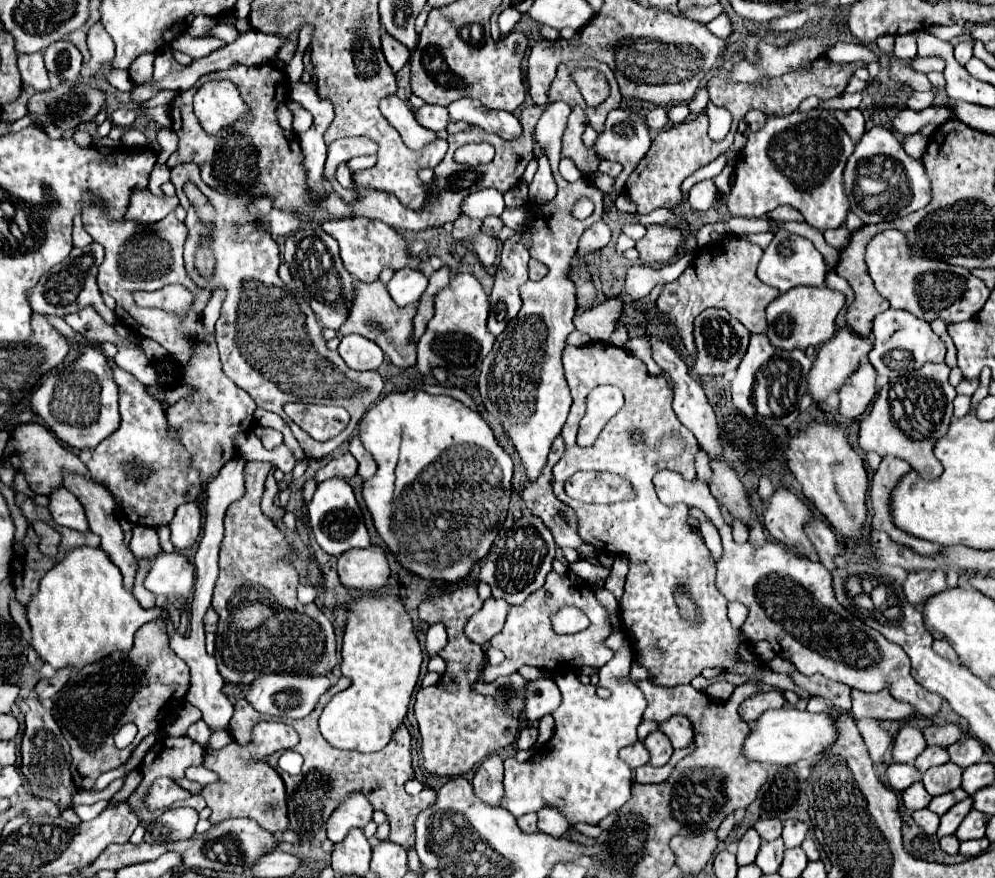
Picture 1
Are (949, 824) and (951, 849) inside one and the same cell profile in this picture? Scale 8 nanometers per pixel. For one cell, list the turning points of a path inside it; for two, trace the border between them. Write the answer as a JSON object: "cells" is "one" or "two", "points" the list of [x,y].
{"cells":"two","points":[[940,840],[943,837],[947,837],[947,835],[955,834]]}

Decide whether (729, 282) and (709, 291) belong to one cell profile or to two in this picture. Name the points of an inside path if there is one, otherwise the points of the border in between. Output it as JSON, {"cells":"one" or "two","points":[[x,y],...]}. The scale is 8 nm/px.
{"cells":"one","points":[[719,289]]}

